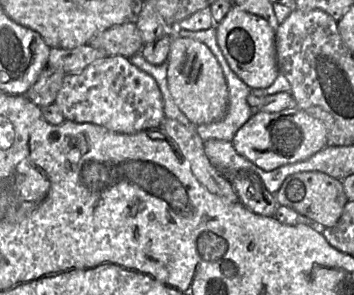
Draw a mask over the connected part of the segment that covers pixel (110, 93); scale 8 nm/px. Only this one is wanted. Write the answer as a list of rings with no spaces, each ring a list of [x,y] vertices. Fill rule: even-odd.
[[[108,55],[80,72],[66,74],[54,103],[65,120],[93,123],[122,134],[159,129],[166,118],[162,94],[154,78],[122,55]]]

